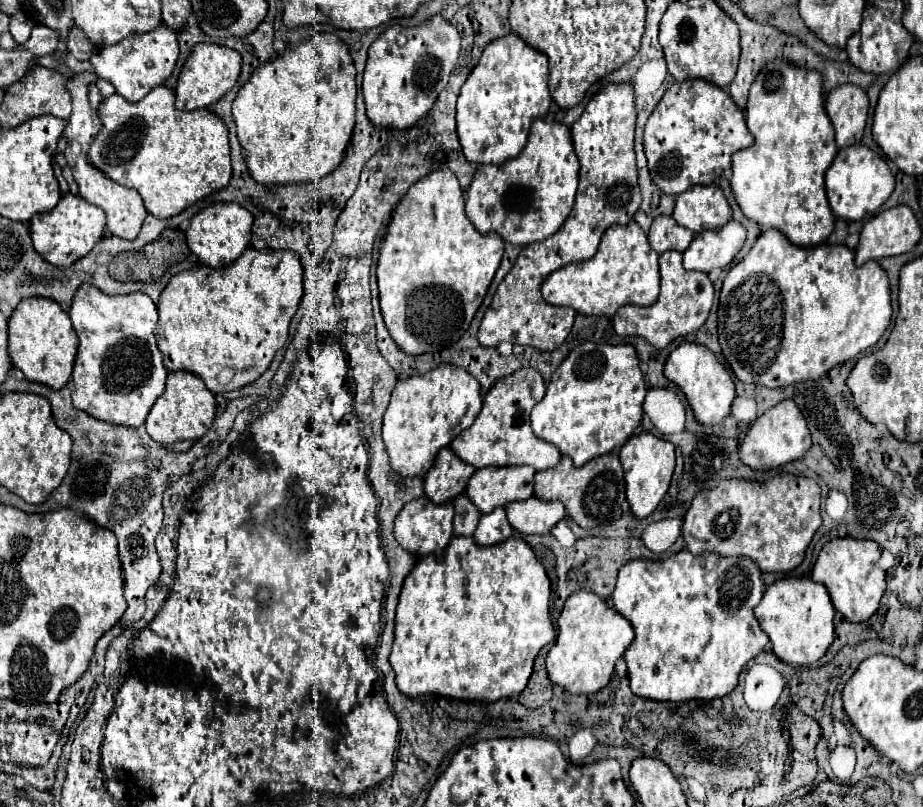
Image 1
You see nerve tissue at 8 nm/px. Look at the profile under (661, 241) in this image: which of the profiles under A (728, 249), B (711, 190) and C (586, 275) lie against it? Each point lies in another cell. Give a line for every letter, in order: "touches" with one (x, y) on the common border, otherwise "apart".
A: touches (690, 243)
B: touches (682, 225)
C: touches (650, 245)

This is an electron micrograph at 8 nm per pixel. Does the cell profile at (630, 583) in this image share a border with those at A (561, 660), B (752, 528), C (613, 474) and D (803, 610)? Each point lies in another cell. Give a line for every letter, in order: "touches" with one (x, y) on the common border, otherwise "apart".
A: touches (628, 620)
B: touches (726, 556)
C: apart
D: touches (757, 618)

